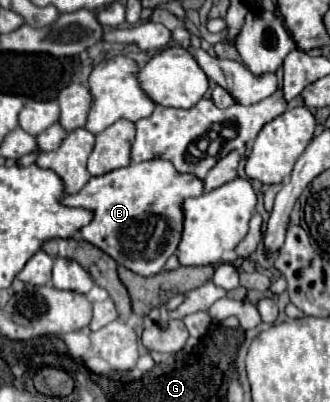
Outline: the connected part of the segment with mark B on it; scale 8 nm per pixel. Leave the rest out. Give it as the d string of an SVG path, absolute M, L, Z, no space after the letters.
M150 160L94 176L78 194L66 194L60 202L94 214L92 222L80 228L84 240L104 250L128 270L140 276L152 276L162 270L180 242L182 200L200 196L202 192L202 180L196 176L176 172L168 160Z

